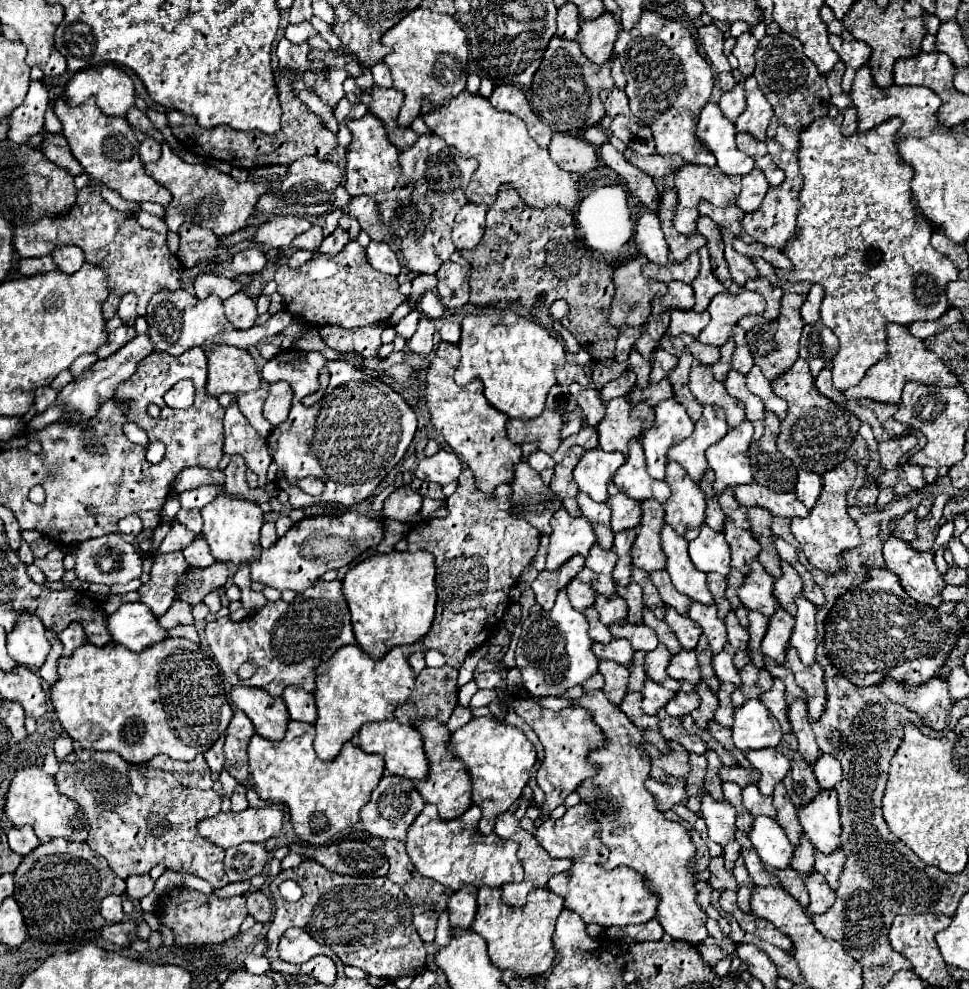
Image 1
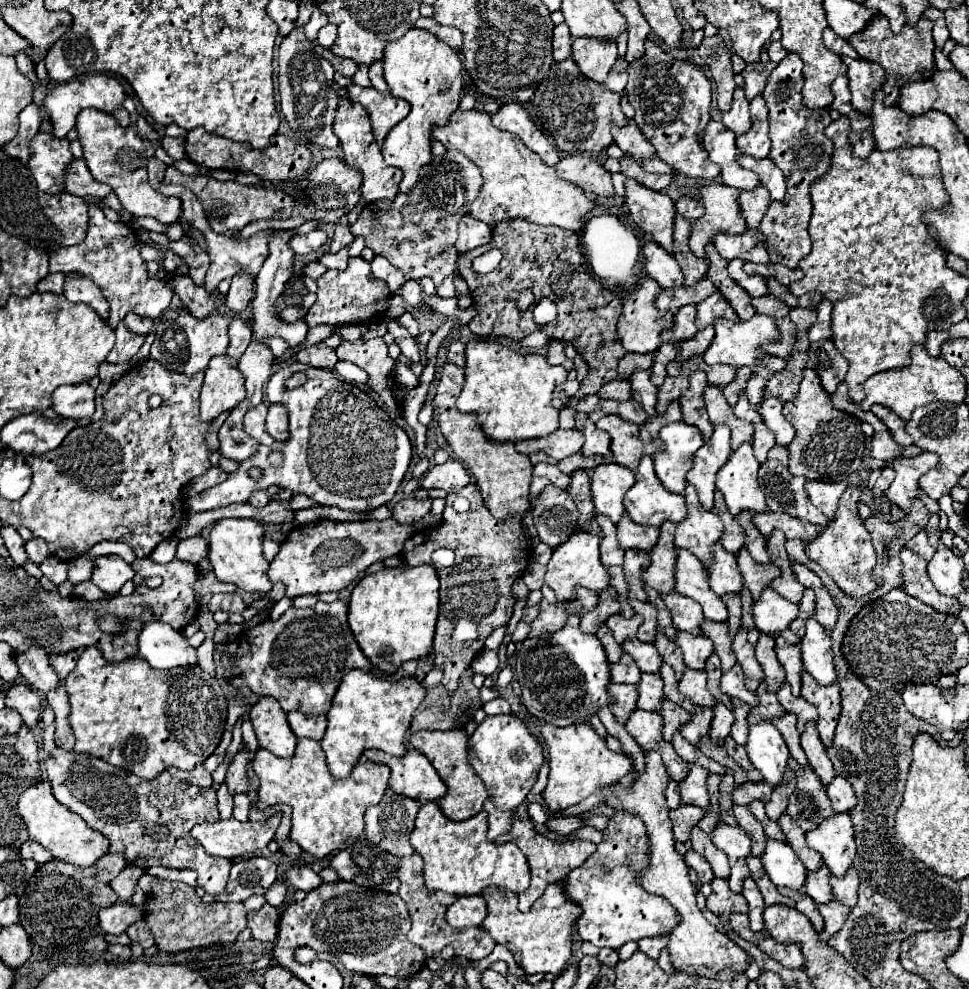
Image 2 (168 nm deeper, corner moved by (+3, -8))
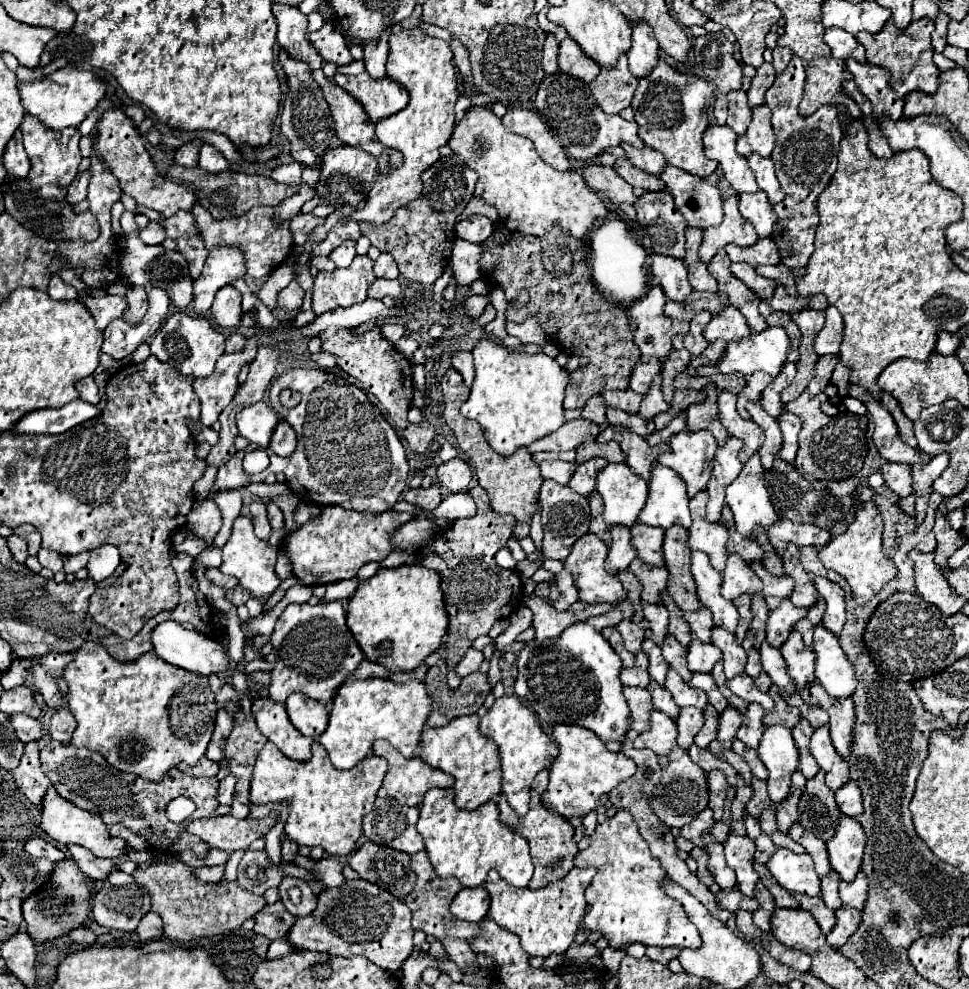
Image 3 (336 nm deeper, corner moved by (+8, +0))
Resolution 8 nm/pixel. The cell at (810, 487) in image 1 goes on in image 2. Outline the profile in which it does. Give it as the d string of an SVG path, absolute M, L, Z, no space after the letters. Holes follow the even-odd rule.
M807 481L805 491L809 493L811 503L821 509L829 519L835 517L837 501L845 493L847 483L823 483L823 481Z

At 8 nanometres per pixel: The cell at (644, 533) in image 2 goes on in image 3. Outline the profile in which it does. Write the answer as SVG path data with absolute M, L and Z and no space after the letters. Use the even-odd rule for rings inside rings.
M636 523L630 527L632 533L632 545L638 551L638 557L650 565L664 565L664 557L660 553L660 545L664 539L664 529L660 527L648 527L642 523Z

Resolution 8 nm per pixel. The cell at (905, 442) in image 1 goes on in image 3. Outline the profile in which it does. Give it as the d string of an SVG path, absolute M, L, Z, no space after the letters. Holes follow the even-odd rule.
M948 453L934 455L928 463L914 463L910 477L912 477L912 495L916 497L916 523L924 521L926 507L928 507L928 497L932 493L932 481L946 469L948 465Z

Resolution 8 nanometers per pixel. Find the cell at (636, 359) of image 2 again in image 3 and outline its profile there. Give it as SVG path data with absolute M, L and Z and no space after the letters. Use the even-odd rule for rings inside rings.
M650 357L650 361L638 361L630 373L630 387L644 395L648 391L648 385L652 383L652 377L660 373L662 361L658 357Z

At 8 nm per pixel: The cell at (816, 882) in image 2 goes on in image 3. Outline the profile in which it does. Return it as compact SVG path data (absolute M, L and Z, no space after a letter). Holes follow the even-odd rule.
M830 871L826 877L822 877L822 883L820 883L820 897L830 909L838 909L838 905L842 903L838 897L838 883L840 883L840 877L836 871Z

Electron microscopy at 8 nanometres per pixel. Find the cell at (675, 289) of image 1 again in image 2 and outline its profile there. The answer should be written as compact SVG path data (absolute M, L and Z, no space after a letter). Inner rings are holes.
M687 305L687 307L679 309L679 313L675 313L675 329L671 331L673 341L683 343L683 341L693 339L693 335L697 333L695 315L697 315L697 309L693 305Z

